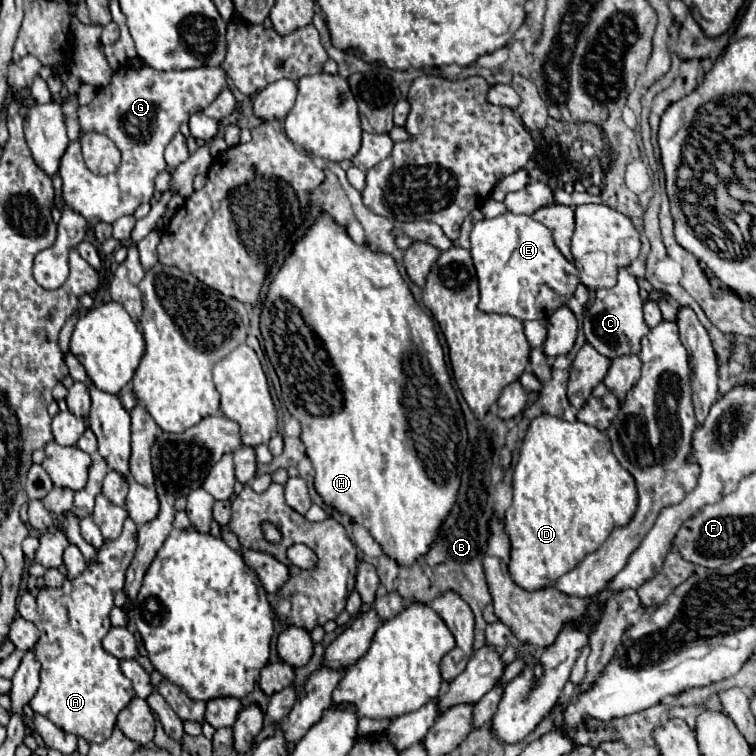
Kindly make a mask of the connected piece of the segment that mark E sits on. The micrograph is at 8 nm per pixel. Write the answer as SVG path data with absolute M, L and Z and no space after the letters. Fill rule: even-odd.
M506 212L490 220L484 218L474 224L470 242L480 284L478 308L482 312L510 314L522 322L544 320L572 298L580 282L576 266L554 246L550 230L532 216Z

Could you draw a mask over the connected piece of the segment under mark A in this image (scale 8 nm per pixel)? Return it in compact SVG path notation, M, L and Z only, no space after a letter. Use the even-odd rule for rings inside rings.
M126 518L122 534L114 542L104 544L98 550L98 560L88 564L78 578L66 580L62 588L40 588L38 592L38 612L42 618L42 634L34 646L34 652L42 668L40 668L40 688L36 696L30 700L30 708L36 714L42 714L48 720L52 720L64 732L84 738L88 744L104 742L114 730L118 712L126 708L134 698L132 684L122 674L118 666L118 658L110 656L102 648L102 638L110 630L108 614L114 606L114 594L124 588L124 574L134 558L134 550L136 550L136 524L130 518Z

